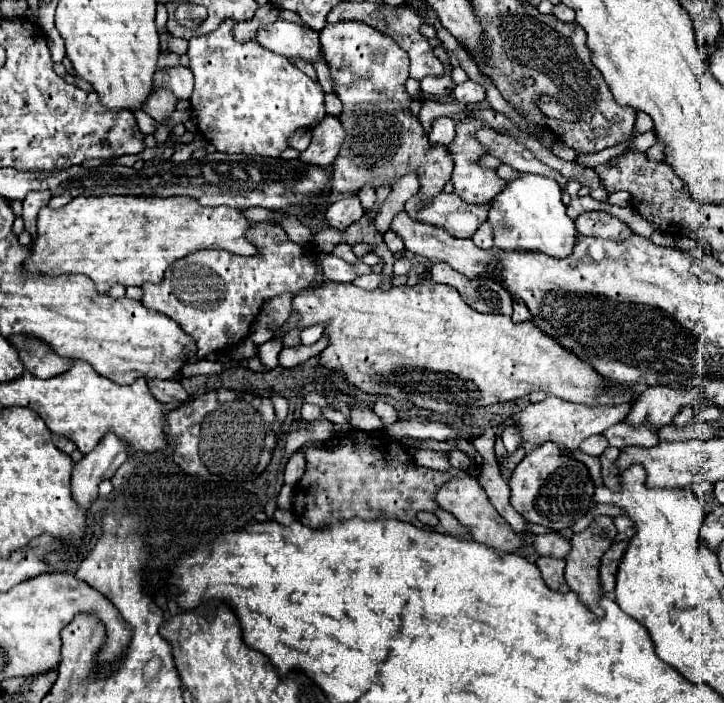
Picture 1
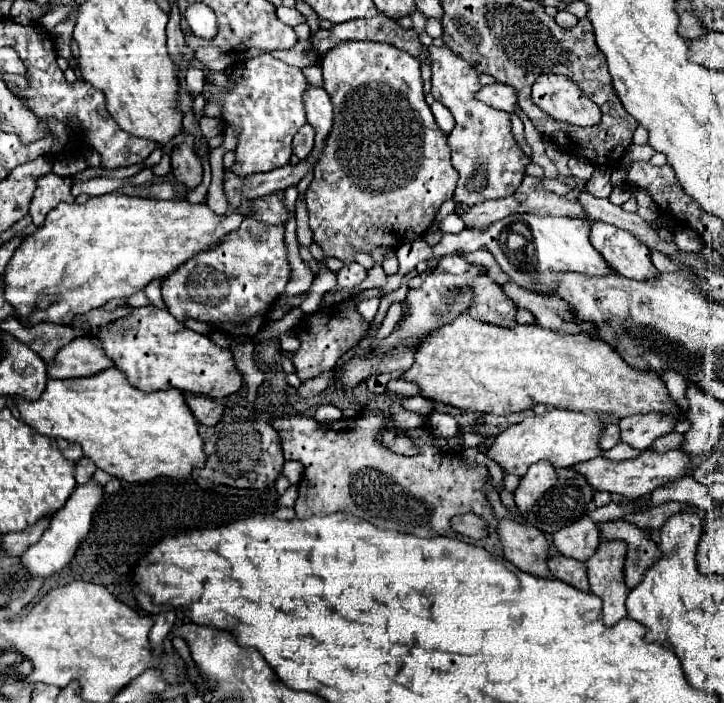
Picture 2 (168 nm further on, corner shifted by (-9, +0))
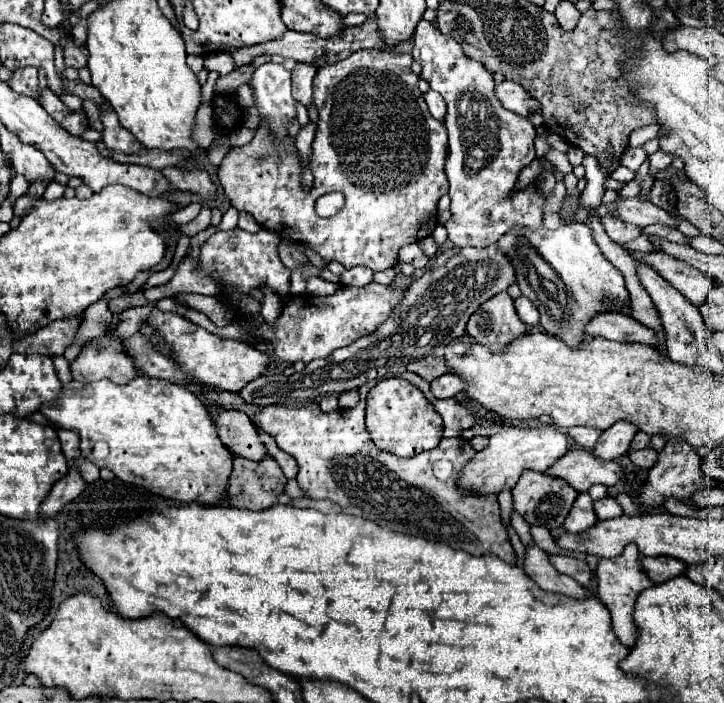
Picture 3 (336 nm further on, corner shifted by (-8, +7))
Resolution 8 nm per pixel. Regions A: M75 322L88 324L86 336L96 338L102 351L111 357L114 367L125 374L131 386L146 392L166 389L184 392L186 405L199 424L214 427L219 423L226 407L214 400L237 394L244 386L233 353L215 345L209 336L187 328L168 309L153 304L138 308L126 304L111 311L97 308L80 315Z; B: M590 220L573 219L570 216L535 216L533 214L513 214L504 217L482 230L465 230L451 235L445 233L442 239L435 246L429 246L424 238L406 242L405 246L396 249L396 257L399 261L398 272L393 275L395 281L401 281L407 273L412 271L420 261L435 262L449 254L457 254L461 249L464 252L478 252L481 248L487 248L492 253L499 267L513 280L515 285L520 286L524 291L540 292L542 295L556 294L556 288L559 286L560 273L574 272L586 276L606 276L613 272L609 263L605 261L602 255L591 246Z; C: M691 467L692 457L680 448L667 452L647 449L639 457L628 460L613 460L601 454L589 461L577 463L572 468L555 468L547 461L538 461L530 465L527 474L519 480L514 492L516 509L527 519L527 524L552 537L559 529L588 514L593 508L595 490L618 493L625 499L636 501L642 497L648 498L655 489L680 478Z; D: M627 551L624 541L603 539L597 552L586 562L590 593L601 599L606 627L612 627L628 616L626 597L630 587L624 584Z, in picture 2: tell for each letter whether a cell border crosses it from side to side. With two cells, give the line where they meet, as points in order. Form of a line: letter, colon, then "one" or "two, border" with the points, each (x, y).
A: two, border (184, 393), (198, 393), (209, 396), (213, 400)
B: one
C: two, border (572, 467), (584, 478), (594, 490)
D: one

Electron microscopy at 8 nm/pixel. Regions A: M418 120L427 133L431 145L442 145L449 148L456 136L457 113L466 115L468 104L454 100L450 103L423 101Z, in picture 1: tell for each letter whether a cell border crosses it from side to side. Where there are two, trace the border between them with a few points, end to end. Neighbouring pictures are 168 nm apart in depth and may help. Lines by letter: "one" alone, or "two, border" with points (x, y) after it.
A: two, border (455, 117), (439, 116), (433, 121), (428, 133)

